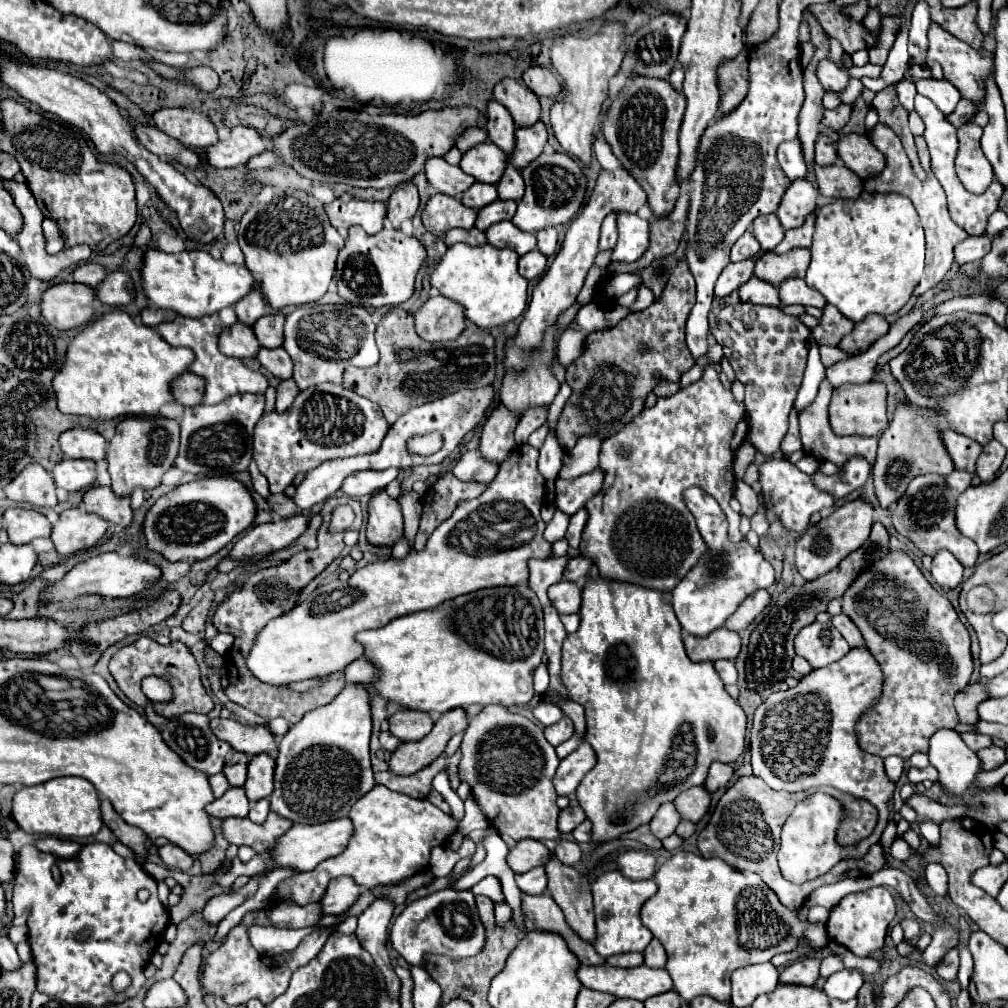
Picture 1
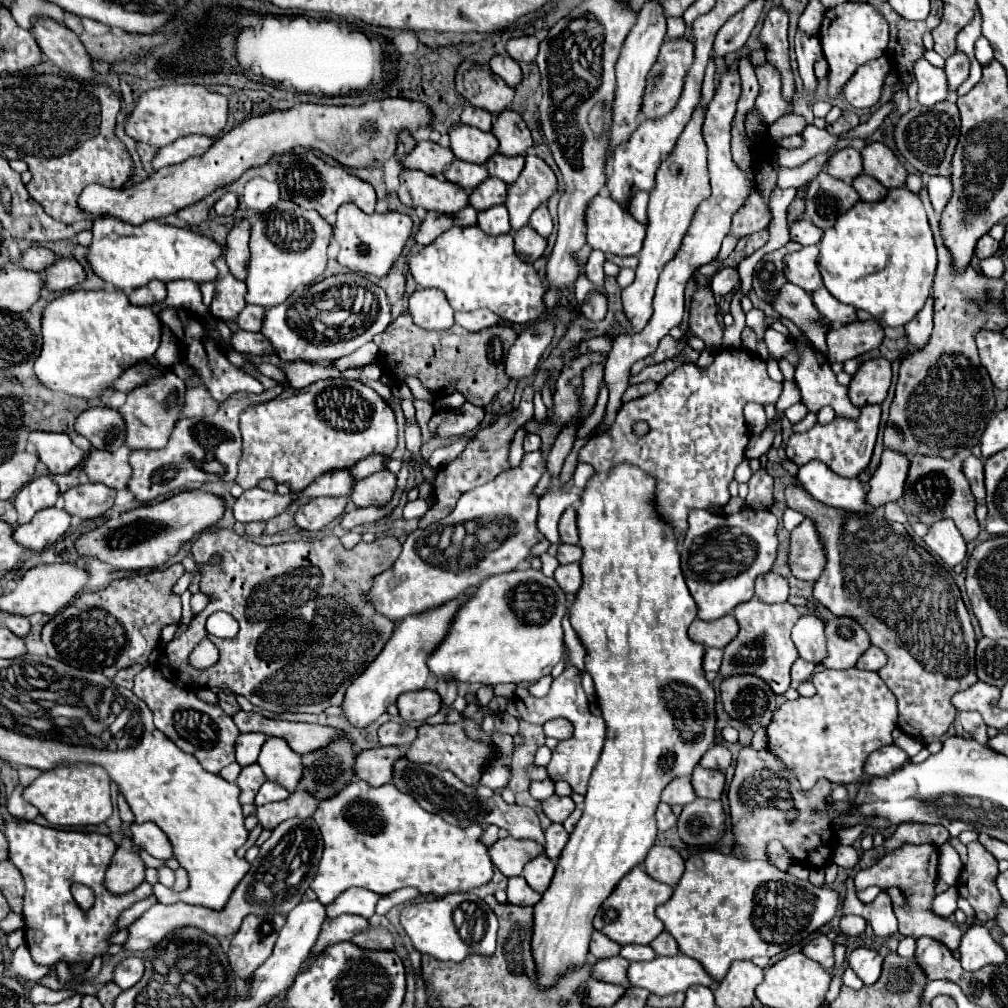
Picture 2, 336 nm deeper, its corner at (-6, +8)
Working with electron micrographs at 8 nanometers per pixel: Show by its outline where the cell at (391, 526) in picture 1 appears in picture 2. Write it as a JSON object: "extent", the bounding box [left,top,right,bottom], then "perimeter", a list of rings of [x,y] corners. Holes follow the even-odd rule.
{"extent":[352,470,396,508],"perimeter":[[[380,470],[356,482],[354,492],[352,492],[352,502],[358,508],[384,506],[386,502],[392,500],[394,488],[396,488],[396,476],[388,470]]]}

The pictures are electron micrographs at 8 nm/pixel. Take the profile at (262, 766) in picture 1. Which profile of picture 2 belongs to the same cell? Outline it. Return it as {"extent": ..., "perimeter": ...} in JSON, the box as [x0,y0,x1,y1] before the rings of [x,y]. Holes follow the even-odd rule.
{"extent":[258,738,302,792],"perimeter":[[[268,738],[264,742],[258,764],[268,780],[282,784],[290,792],[294,792],[302,780],[302,756],[296,754],[282,738]]]}

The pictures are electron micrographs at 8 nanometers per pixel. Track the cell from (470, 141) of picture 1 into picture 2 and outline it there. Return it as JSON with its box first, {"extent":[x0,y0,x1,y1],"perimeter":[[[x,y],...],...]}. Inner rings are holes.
{"extent":[462,106,492,130],"perimeter":[[[466,106],[464,112],[462,112],[462,124],[476,126],[480,130],[490,130],[492,114],[482,110],[482,108],[476,108],[476,106]]]}

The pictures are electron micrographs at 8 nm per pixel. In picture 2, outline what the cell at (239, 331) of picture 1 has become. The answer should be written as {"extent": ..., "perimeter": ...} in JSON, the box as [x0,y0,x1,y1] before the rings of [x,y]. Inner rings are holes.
{"extent":[210,274,246,320],"perimeter":[[[232,274],[216,278],[216,294],[210,304],[210,312],[220,320],[236,320],[236,316],[246,306],[246,284]]]}

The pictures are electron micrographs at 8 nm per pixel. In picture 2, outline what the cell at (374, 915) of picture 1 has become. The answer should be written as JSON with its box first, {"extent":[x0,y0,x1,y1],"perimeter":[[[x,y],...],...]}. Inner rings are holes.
{"extent":[308,914,368,966],"perimeter":[[[342,914],[342,916],[336,916],[336,918],[326,918],[324,926],[322,926],[322,934],[318,936],[318,942],[312,946],[310,950],[310,956],[308,956],[308,966],[314,964],[314,958],[326,948],[326,946],[332,946],[332,944],[338,944],[338,942],[344,942],[344,940],[350,940],[354,934],[366,930],[368,926],[368,920],[362,918],[362,916],[350,916],[350,914]]]}

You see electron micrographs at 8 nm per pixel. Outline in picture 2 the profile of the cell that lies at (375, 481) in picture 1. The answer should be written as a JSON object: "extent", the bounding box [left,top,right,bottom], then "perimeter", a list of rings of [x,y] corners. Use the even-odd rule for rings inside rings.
{"extent":[302,470,352,498],"perimeter":[[[334,470],[330,474],[318,476],[308,488],[302,490],[302,498],[320,498],[320,496],[350,496],[352,476],[348,470]]]}

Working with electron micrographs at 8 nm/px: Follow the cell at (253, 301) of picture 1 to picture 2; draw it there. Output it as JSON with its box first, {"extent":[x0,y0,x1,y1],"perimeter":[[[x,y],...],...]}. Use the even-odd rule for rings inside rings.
{"extent":[226,220,250,280],"perimeter":[[[240,220],[232,226],[232,230],[228,232],[228,240],[226,240],[226,262],[230,272],[244,280],[248,274],[248,258],[250,258],[250,250],[248,250],[248,240],[250,240],[250,222],[248,220]]]}

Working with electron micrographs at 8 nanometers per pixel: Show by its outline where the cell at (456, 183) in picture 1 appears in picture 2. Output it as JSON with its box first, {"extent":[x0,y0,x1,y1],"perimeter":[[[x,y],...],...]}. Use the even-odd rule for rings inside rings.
{"extent":[400,140,454,176],"perimeter":[[[424,140],[424,142],[418,142],[414,146],[412,152],[408,152],[400,164],[404,168],[416,168],[416,170],[422,170],[426,174],[432,174],[432,176],[440,176],[444,172],[444,168],[454,160],[454,154],[452,150],[448,148],[440,148],[438,144],[430,142],[430,140]]]}

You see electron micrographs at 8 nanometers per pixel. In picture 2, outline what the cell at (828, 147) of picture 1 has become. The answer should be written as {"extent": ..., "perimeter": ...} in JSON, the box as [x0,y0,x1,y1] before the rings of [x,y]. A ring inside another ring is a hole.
{"extent":[824,148,862,182],"perimeter":[[[844,148],[838,150],[826,164],[824,168],[830,176],[844,180],[844,182],[852,182],[856,176],[862,174],[862,156],[858,150],[854,148]]]}

